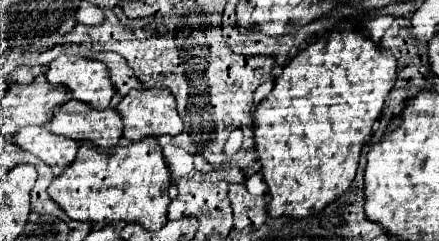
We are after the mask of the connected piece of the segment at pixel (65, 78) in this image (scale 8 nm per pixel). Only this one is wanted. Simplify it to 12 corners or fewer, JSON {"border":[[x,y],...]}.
{"border":[[62,53],[46,79],[92,109],[116,95],[106,65]]}

